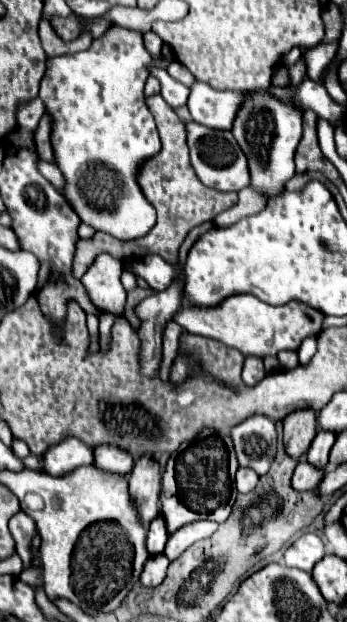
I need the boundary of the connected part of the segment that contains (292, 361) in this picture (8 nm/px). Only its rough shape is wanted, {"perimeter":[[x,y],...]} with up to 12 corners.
{"perimeter":[[280,352],[282,370],[298,366],[296,352]]}

